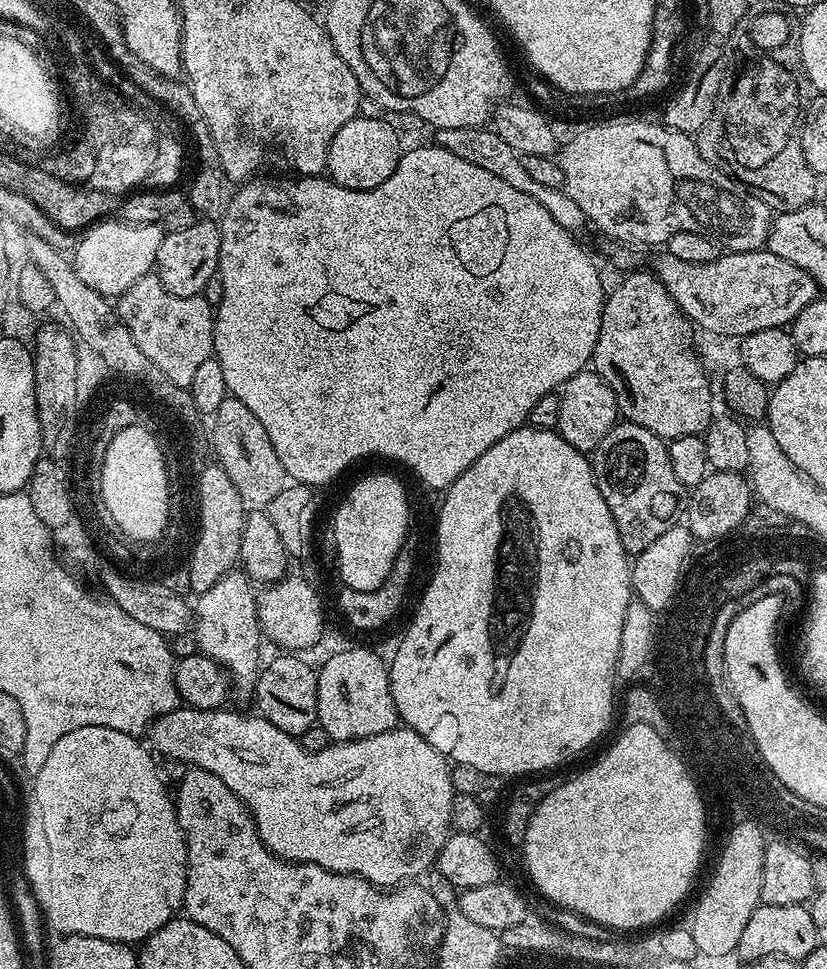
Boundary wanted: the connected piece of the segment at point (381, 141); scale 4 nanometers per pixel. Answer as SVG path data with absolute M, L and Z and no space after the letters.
M358 114L334 138L326 154L326 176L338 186L346 186L350 190L370 190L382 186L390 174L398 166L402 155L400 136L396 128L388 120L379 120L376 116Z

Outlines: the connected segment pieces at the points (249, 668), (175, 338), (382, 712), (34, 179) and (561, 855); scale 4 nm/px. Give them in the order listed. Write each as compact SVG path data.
M233 570L225 575L227 580L215 584L215 588L201 600L200 636L196 647L199 655L208 656L224 669L235 695L237 692L240 696L251 697L255 693L256 678L262 667L262 633L256 613L257 593L254 591L253 581L243 571Z
M142 280L132 288L124 300L123 312L140 346L155 357L157 364L164 367L172 379L180 381L187 387L198 366L214 356L212 351L212 322L214 319L213 305L204 301L203 295L198 296L167 296L161 292L156 280Z
M351 646L325 664L319 665L317 721L326 730L329 741L361 740L374 734L386 734L397 727L394 698L390 694L388 664L368 648Z
M16 160L6 172L6 187L30 198L30 202L34 202L34 206L38 206L42 214L50 217L58 227L69 230L83 230L109 219L122 203L121 197L115 192L106 192L100 186L80 188L79 183L68 183L48 173L46 168L23 164Z
M630 725L623 729L624 736L616 740L608 748L608 753L597 764L589 766L585 772L572 776L568 781L557 783L555 790L534 810L530 818L530 826L526 826L526 838L522 845L524 864L528 867L528 876L532 884L541 892L543 899L558 908L576 912L577 915L600 924L607 930L613 928L644 928L647 924L656 924L667 912L672 912L684 900L684 895L692 888L692 879L700 868L700 859L704 856L704 837L706 830L700 826L700 800L696 792L692 792L692 783L688 776L680 772L680 764L676 765L660 740L652 736L652 728L648 725Z

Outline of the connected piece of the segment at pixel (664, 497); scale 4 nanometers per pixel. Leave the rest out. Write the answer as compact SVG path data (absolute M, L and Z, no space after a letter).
M618 422L598 442L590 459L598 490L606 498L606 506L610 506L610 514L614 514L618 538L622 538L622 546L630 554L646 550L650 542L677 523L676 511L681 511L686 489L674 478L668 445L660 437L637 424Z

